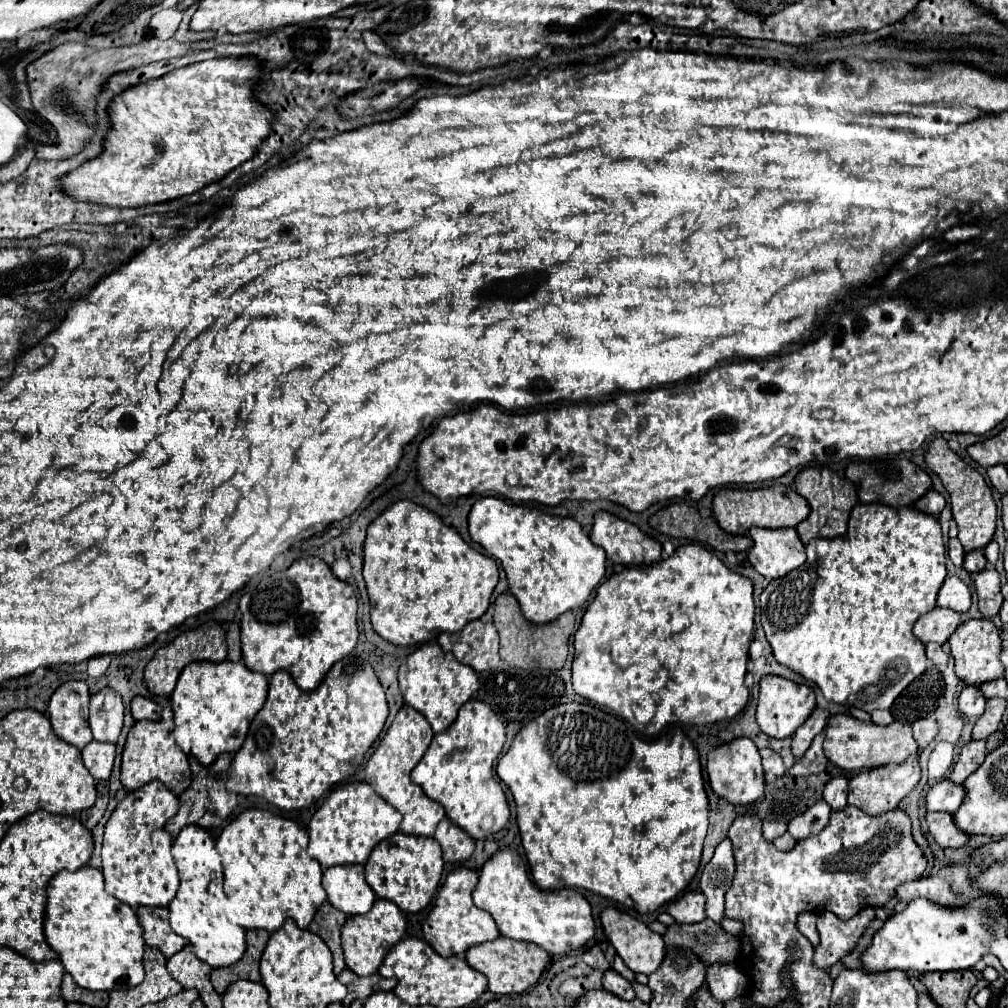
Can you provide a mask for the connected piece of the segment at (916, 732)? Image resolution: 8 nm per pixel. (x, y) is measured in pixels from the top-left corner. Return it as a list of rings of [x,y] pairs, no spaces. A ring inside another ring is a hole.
[[[931,712],[927,716],[921,718],[921,720],[915,720],[911,726],[913,737],[917,744],[919,744],[919,752],[921,752],[921,748],[927,746],[927,744],[935,738],[935,734],[937,734],[935,713]]]

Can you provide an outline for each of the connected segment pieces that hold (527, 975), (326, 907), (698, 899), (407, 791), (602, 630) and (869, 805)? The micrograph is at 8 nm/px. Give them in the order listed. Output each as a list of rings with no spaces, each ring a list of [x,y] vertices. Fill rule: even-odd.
[[[499,936],[493,942],[471,946],[471,950],[467,950],[465,960],[469,962],[471,968],[475,968],[487,976],[491,992],[495,992],[495,994],[521,994],[539,980],[539,976],[543,974],[547,962],[549,962],[549,954],[545,950],[541,950],[537,944],[515,942],[511,938]]]
[[[323,902],[313,918],[313,922],[309,924],[307,930],[311,930],[313,934],[319,934],[327,946],[333,952],[333,964],[335,964],[335,974],[341,974],[345,970],[345,960],[343,960],[343,950],[341,950],[341,940],[339,940],[339,932],[343,928],[347,920],[347,914],[343,914],[341,910],[333,908],[329,902]]]
[[[687,892],[679,900],[671,902],[667,906],[667,912],[679,922],[679,924],[695,924],[707,918],[705,914],[707,898],[703,892]]]
[[[403,706],[395,720],[391,722],[385,738],[381,740],[379,748],[371,754],[367,766],[365,766],[365,780],[373,786],[373,790],[383,796],[393,808],[397,808],[403,814],[403,820],[399,824],[399,832],[403,834],[413,834],[413,836],[433,836],[437,824],[445,818],[445,810],[439,802],[431,800],[421,786],[413,784],[409,774],[413,766],[423,758],[423,754],[429,748],[429,742],[434,737],[429,722],[421,712],[417,712],[411,706]]]
[[[701,544],[679,546],[673,556],[659,560],[655,564],[649,564],[649,566],[623,568],[619,574],[611,576],[597,588],[595,600],[587,606],[581,626],[575,632],[575,642],[573,642],[573,646],[575,646],[573,688],[575,688],[575,692],[587,700],[607,706],[609,710],[619,714],[619,718],[627,720],[639,734],[646,737],[654,737],[667,724],[677,724],[677,722],[681,722],[681,724],[713,724],[719,720],[735,718],[749,700],[749,690],[745,686],[745,674],[747,674],[745,664],[749,660],[749,644],[753,640],[755,604],[753,604],[751,594],[753,594],[751,580],[731,572],[715,554],[711,554]]]
[[[919,752],[911,758],[907,758],[901,764],[887,764],[881,768],[873,768],[869,772],[861,772],[857,774],[851,782],[849,782],[849,798],[847,802],[861,808],[863,812],[867,812],[869,816],[879,816],[883,812],[889,812],[893,808],[897,808],[897,804],[915,788],[915,784],[919,782],[921,776],[921,768],[919,768]]]

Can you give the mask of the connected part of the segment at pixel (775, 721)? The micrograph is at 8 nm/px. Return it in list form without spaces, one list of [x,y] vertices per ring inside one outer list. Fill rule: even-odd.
[[[765,676],[759,682],[757,724],[771,738],[789,738],[815,710],[815,692],[807,684],[797,684],[781,676]]]

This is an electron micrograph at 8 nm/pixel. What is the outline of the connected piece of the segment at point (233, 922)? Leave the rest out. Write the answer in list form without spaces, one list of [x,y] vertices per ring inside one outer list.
[[[185,826],[179,836],[175,838],[173,844],[173,856],[179,868],[179,890],[175,900],[171,900],[169,904],[169,924],[171,928],[181,934],[193,948],[193,954],[197,954],[199,960],[207,962],[211,968],[223,968],[223,966],[231,966],[235,964],[246,950],[246,933],[247,928],[241,928],[237,922],[237,910],[235,904],[225,896],[223,892],[223,870],[221,870],[221,860],[219,860],[219,852],[217,852],[217,840],[219,837],[212,837],[207,830],[199,828],[199,826]]]

